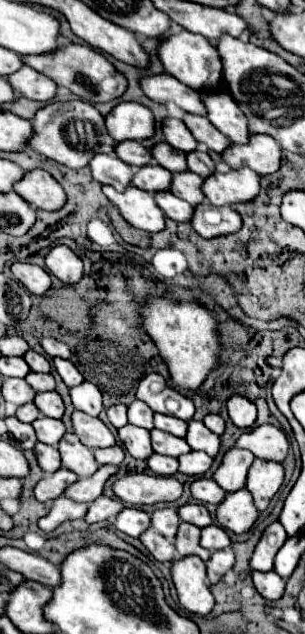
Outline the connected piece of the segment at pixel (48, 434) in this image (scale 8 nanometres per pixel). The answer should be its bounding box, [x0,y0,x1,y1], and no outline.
[33,417,65,445]

